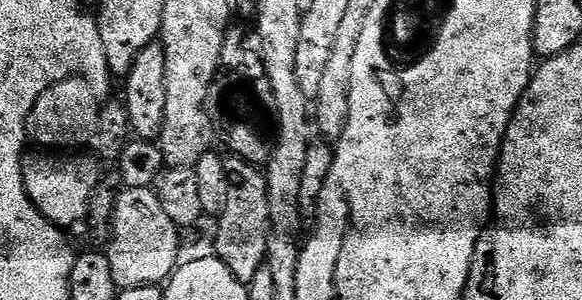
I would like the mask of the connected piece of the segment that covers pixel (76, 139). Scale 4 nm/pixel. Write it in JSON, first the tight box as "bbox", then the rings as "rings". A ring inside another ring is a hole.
{"bbox":[26,75,102,151],"rings":[[[80,75],[67,77],[62,83],[53,83],[46,91],[42,91],[38,103],[34,103],[34,107],[26,119],[27,140],[31,144],[33,141],[36,144],[33,146],[39,147],[44,151],[76,151],[79,150],[76,149],[79,145],[90,144],[91,146],[97,140],[101,106],[102,104],[100,104],[98,99],[94,99],[89,84],[84,82]]]}

